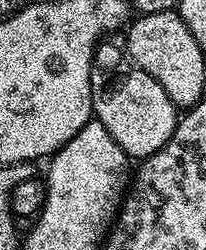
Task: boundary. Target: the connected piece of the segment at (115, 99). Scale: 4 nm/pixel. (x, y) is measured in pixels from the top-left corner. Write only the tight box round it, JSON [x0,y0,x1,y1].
[92,41,178,161]

